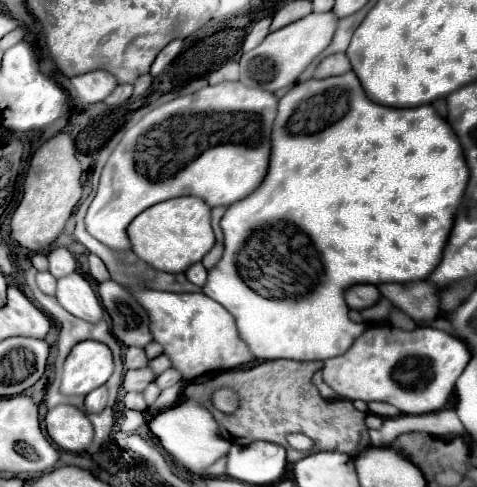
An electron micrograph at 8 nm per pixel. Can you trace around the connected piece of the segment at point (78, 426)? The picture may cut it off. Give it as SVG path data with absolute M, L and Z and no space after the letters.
M57 406L45 416L51 440L69 452L85 452L93 440L93 426L85 412L75 406Z

